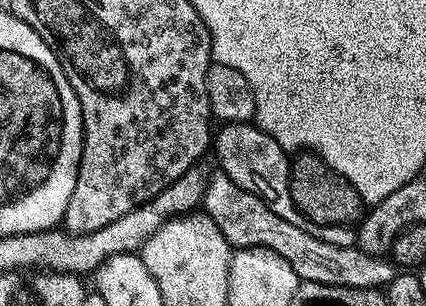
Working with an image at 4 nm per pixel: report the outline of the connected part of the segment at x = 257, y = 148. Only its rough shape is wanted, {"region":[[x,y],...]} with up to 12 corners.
{"region":[[252,121],[226,122],[211,142],[220,173],[275,216],[327,244],[356,229],[320,226],[293,207],[290,155]]}

